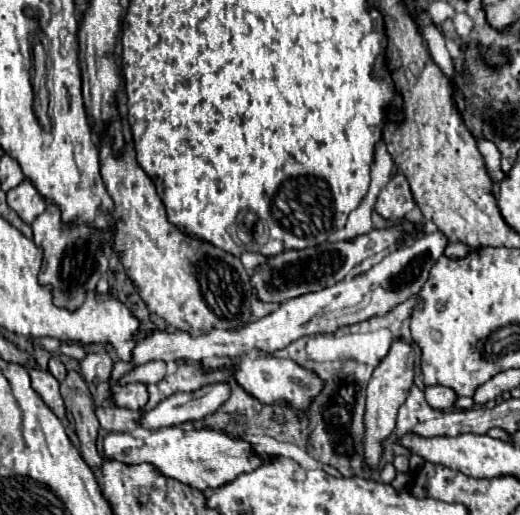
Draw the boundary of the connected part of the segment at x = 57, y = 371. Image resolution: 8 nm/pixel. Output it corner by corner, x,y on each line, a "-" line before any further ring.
50,358
50,362
48,362
48,370
52,372
52,376
54,376
58,382
62,382
62,380
66,378
66,374
68,374
64,362
58,360
58,358

